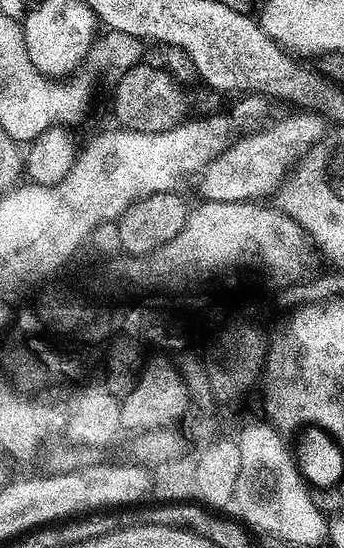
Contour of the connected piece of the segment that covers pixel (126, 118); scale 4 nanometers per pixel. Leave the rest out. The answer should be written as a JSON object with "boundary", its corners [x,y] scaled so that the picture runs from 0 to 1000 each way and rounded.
{"boundary":[[[404,117],[360,131],[328,159],[331,164],[331,208],[343,214],[340,228],[369,237],[395,241],[477,241],[512,234],[526,223],[544,221],[552,208],[552,179],[541,173],[544,159],[506,144],[468,119],[424,120]]]}

